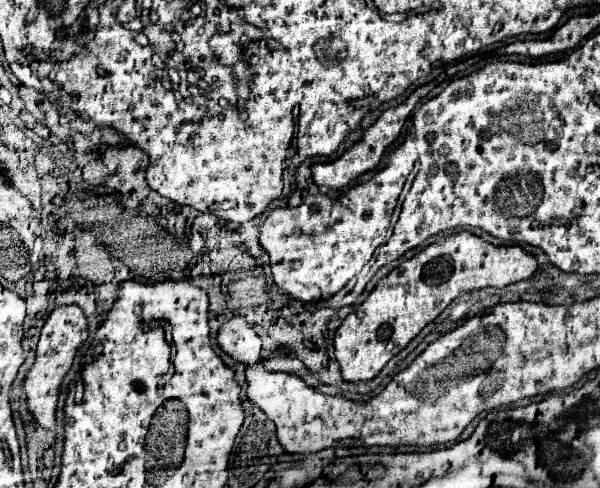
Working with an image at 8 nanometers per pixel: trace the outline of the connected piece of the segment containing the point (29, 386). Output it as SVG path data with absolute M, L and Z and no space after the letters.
M72 304L72 306L58 306L52 310L50 318L42 328L36 362L24 380L24 390L28 394L28 410L42 428L52 428L56 424L56 406L62 378L72 368L74 356L86 340L88 340L88 320L80 306Z

